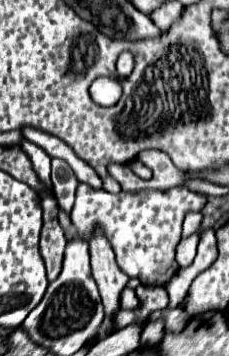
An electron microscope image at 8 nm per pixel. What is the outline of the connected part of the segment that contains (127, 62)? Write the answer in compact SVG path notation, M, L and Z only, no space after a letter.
M122 52L116 66L118 66L118 74L120 76L130 76L130 72L134 68L134 56L130 52Z

